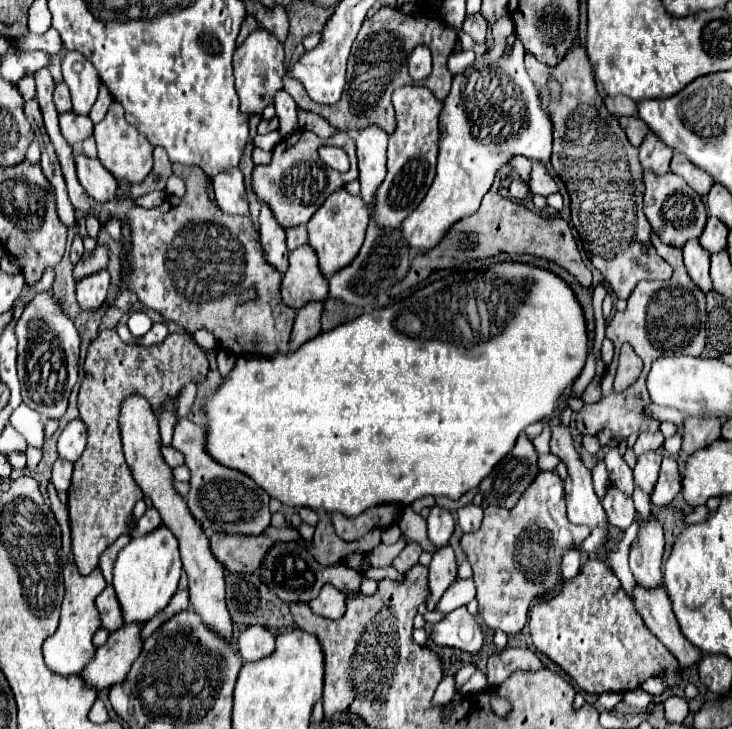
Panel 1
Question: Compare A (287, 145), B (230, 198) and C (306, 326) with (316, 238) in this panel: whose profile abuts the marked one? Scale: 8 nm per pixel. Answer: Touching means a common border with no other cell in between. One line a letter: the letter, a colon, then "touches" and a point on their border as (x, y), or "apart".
A: touches (322, 203)
B: apart
C: apart

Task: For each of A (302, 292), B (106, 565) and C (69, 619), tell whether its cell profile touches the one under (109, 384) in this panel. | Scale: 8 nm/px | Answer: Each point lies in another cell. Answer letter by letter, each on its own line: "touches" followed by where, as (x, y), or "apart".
A: apart
B: touches (109, 546)
C: touches (82, 573)

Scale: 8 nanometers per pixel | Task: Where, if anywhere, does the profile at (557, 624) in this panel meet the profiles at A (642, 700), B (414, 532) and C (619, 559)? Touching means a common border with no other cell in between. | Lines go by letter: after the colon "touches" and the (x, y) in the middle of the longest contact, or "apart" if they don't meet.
A: touches (631, 690)
B: apart
C: touches (617, 577)

